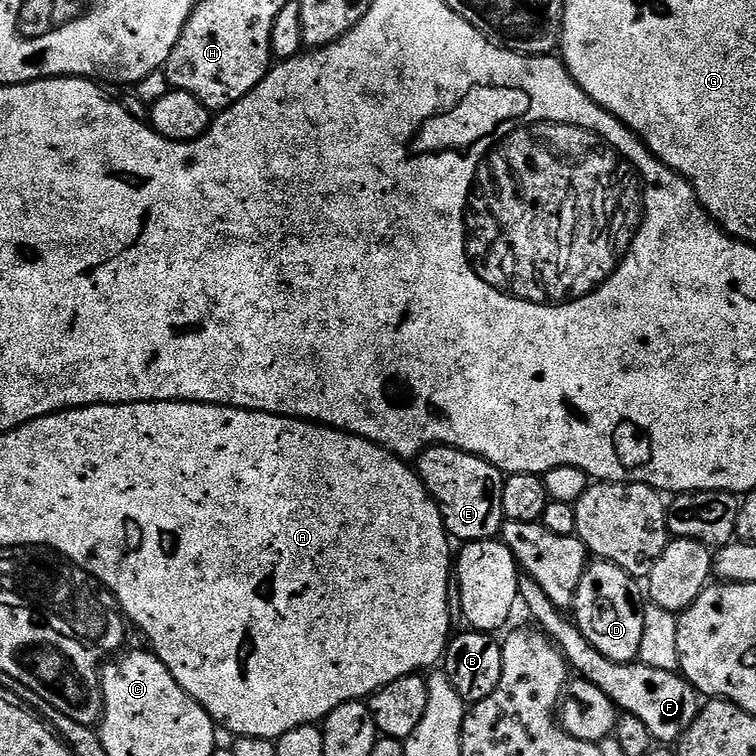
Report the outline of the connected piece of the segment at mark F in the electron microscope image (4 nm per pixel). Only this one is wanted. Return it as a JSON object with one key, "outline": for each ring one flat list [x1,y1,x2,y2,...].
{"outline":[[527,574,520,578,520,595,518,597,522,608,536,619,535,627,543,632,564,656,569,669,579,679,586,682,594,682,606,698,616,703,617,709,626,714,634,714,634,718,640,719,650,730,653,741,675,745,684,737,684,732,690,730,690,726,696,720,702,707,701,697,695,688,684,679,679,671,654,670,650,666,633,662,631,664,616,664,592,648,586,635,576,624,571,615,565,614,554,602,550,602,550,594,534,582,534,578]]}

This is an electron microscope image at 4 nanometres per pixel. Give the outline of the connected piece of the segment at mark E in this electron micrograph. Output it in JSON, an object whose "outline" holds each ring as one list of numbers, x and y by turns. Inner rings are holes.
{"outline":[[433,446,420,453,414,468,432,499,440,505,444,531,453,541,494,540,501,535,505,521,502,490,506,476,489,460,457,448]]}

